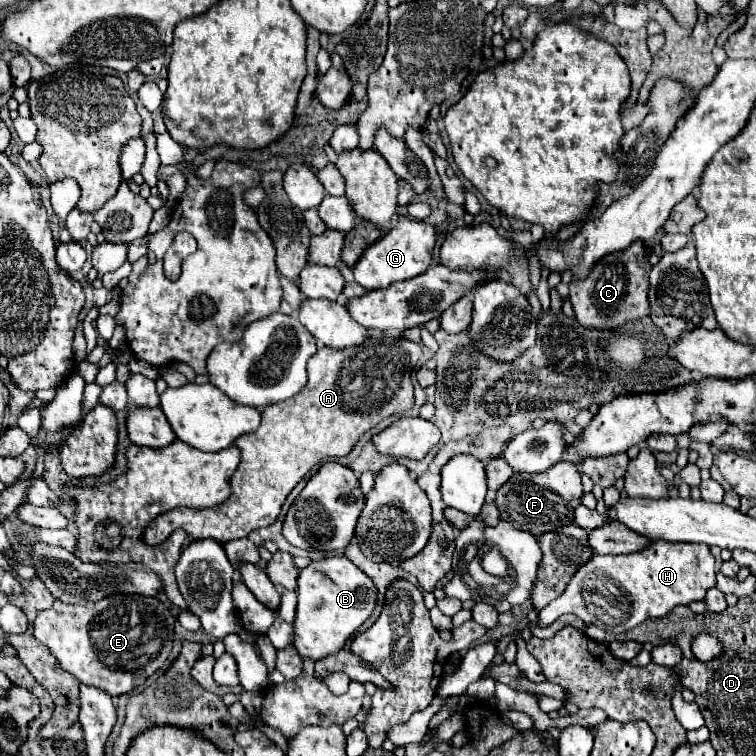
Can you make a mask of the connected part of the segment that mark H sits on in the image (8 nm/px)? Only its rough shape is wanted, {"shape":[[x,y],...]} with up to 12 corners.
{"shape":[[707,546],[593,556],[549,602],[619,634],[715,586]]}

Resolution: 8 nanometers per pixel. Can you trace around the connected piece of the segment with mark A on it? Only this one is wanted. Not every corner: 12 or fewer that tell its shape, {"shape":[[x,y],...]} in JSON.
{"shape":[[421,346],[319,348],[301,394],[237,438],[231,496],[159,514],[229,542],[271,526],[315,464],[413,406]]}

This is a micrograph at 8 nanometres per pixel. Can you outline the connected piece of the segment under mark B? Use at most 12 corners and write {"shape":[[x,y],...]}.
{"shape":[[349,558],[297,578],[291,646],[321,660],[373,614],[377,588]]}

